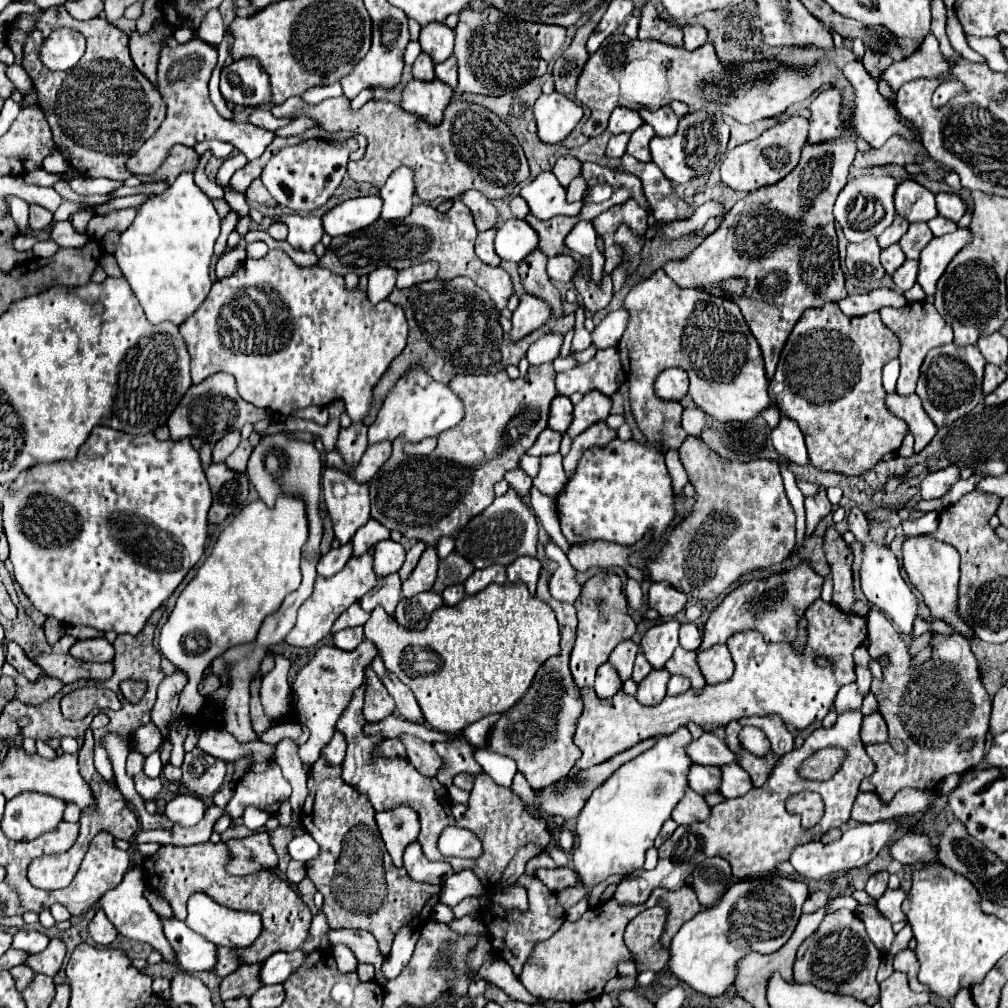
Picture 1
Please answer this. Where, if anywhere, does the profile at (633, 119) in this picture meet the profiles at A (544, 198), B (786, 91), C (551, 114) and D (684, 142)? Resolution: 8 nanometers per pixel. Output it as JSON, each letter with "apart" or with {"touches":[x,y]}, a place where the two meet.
{"A":"apart","B":{"touches":[617,107]},"C":"apart","D":"apart"}

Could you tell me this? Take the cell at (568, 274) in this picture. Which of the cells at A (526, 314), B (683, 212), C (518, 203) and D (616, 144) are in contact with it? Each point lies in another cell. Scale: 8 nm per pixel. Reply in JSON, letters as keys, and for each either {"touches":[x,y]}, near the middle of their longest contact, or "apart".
{"A":"apart","B":"apart","C":"apart","D":"apart"}

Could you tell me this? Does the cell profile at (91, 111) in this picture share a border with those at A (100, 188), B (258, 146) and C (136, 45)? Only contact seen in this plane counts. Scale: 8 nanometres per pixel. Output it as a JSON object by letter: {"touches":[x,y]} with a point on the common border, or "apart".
{"A":{"touches":[99,177]},"B":{"touches":[154,132]},"C":{"touches":[136,67]}}

